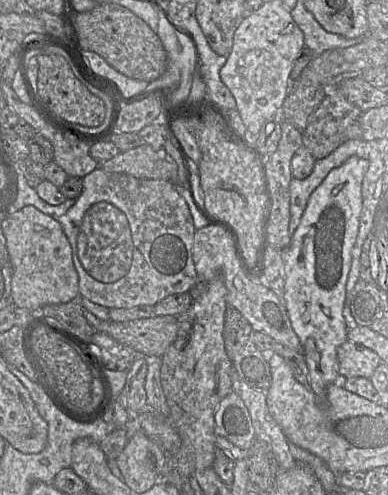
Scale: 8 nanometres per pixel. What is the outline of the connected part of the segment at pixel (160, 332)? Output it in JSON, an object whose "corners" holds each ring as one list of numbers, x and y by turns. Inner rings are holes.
{"corners":[[84,309,83,315,97,333,109,335,116,341,133,348,137,354,162,357,175,341,178,316,161,315,128,322,101,320]]}

